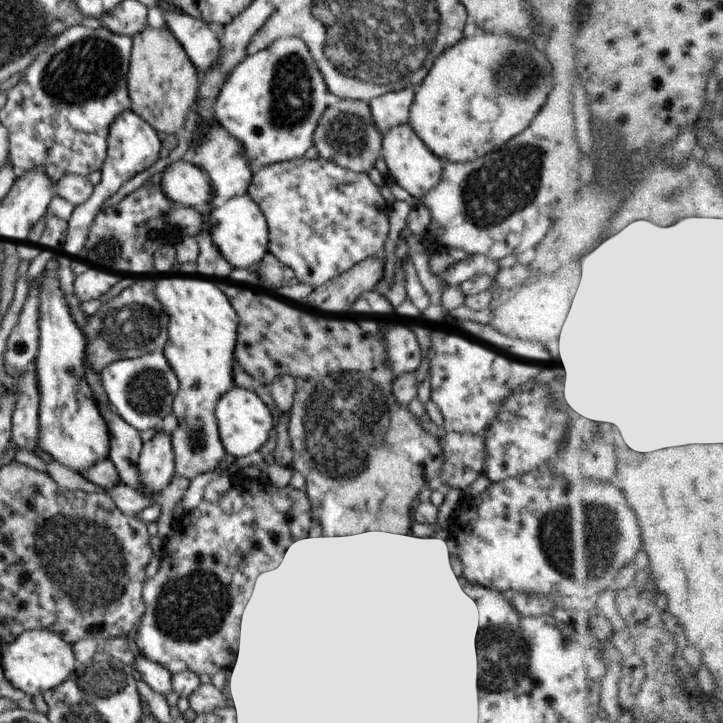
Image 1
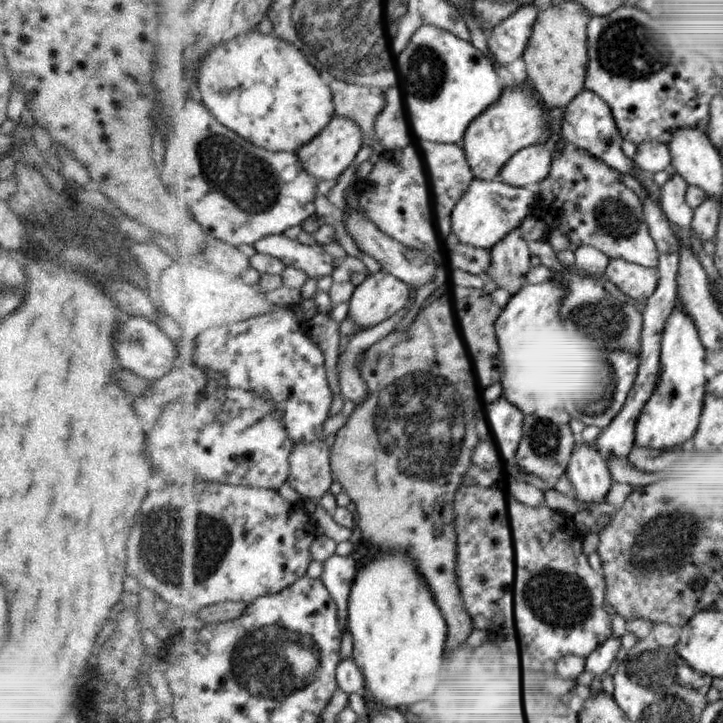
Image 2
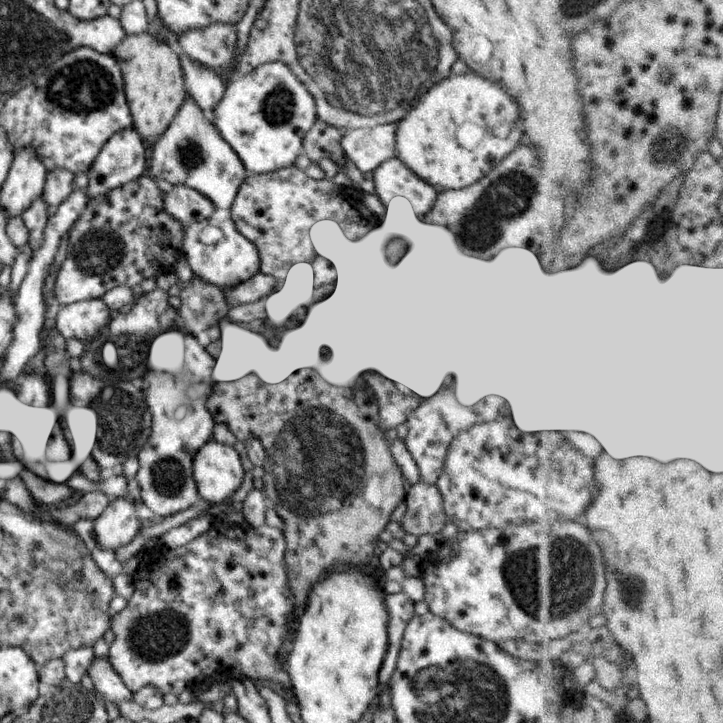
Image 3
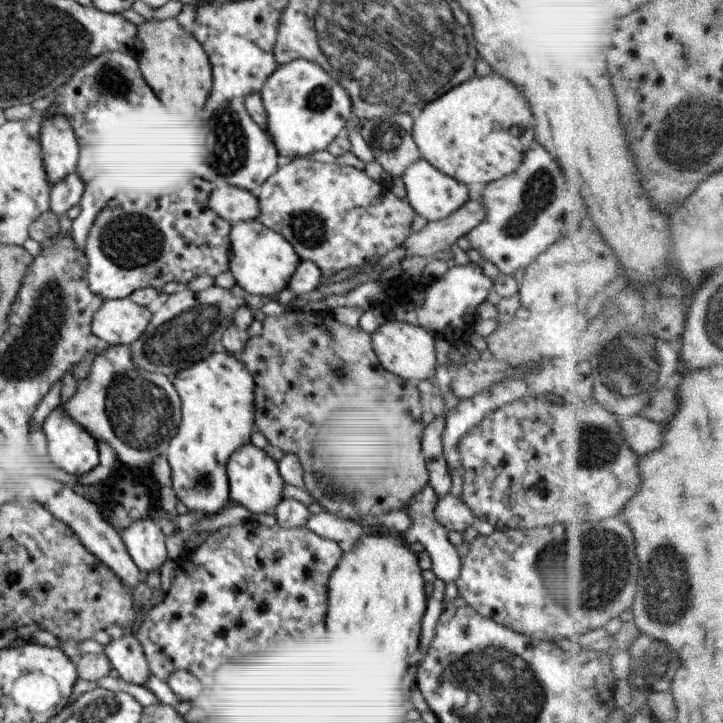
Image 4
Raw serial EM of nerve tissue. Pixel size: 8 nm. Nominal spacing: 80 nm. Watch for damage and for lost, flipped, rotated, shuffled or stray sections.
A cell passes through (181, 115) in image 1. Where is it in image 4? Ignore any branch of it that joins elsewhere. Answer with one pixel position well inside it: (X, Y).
(174, 64)

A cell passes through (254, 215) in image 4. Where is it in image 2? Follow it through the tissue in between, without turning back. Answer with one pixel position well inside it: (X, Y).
(528, 168)

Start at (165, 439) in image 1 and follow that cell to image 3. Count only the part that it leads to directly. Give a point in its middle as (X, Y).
(116, 528)

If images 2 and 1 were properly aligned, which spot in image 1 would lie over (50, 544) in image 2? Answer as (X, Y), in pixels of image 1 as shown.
(714, 526)

